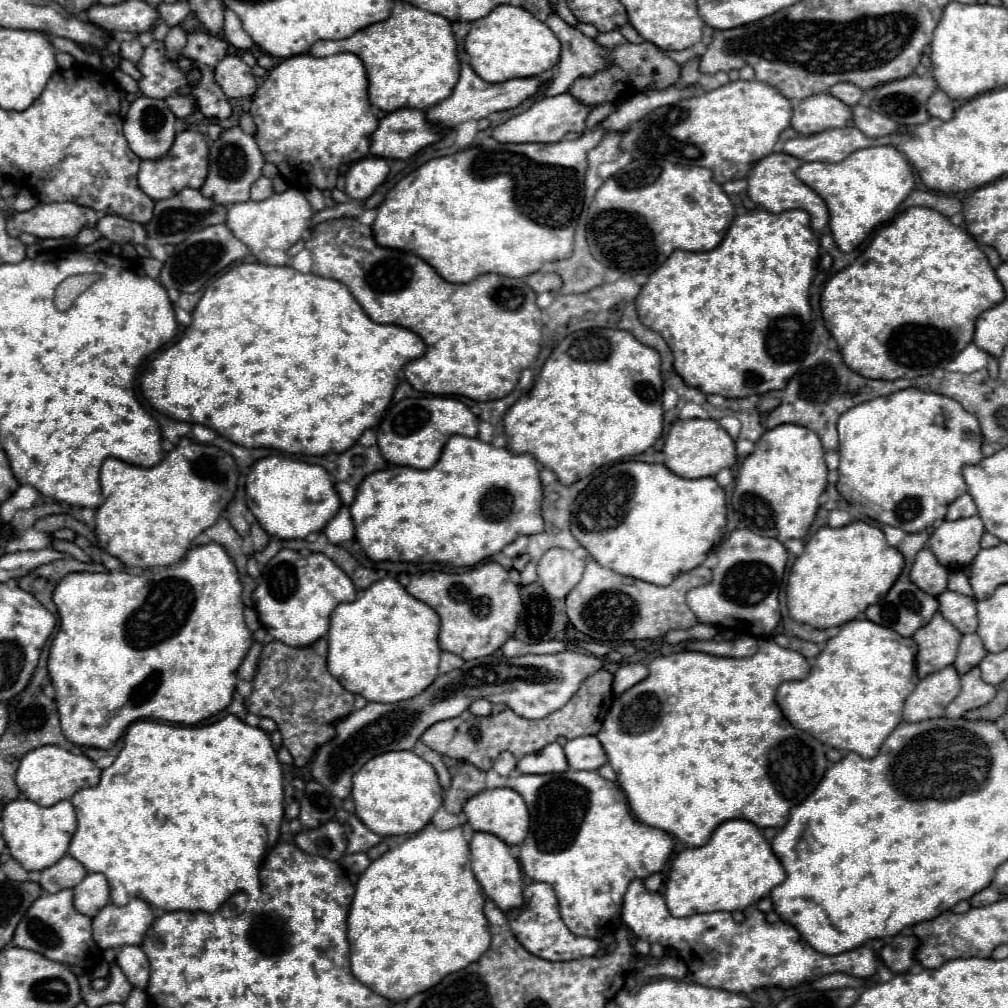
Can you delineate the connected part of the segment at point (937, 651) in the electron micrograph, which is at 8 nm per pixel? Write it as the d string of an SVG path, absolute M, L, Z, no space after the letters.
M936 613L928 625L916 631L914 641L918 643L916 655L918 677L924 679L934 671L952 665L960 637L962 635L956 631L956 627L952 627L940 613Z

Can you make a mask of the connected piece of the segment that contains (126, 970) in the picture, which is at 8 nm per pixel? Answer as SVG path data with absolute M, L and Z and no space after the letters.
M124 945L118 949L116 963L132 987L146 989L148 985L148 957L138 945Z

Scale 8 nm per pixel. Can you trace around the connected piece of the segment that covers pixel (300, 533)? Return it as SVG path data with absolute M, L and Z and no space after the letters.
M278 455L264 457L252 465L246 477L245 493L246 505L262 529L280 539L306 539L310 533L322 531L342 507L326 469Z

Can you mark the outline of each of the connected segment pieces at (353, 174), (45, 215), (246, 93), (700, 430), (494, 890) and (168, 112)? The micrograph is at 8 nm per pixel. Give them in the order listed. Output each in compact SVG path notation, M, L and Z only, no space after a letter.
M366 157L356 161L348 173L346 173L346 193L356 199L356 201L364 201L368 199L378 185L384 183L386 175L388 175L390 167L382 157Z
M38 203L36 207L32 207L30 211L24 213L16 213L14 219L8 219L8 233L12 237L18 237L20 233L32 233L40 239L48 239L48 237L76 237L82 229L96 229L100 215L98 211L78 205L78 203Z
M226 55L214 67L214 81L226 97L250 97L256 91L252 69L236 55Z
M688 419L688 421L676 421L670 427L670 433L666 437L664 449L662 449L666 461L664 465L684 477L684 479L700 479L700 477L714 477L724 467L734 467L736 463L736 447L732 437L720 427L714 419Z
M474 833L470 841L470 853L472 853L472 871L484 891L486 897L490 897L502 911L516 909L524 903L522 897L522 871L518 859L510 855L510 847L500 841L492 833Z
M138 97L124 117L124 135L140 159L162 159L176 139L176 115L162 99Z

